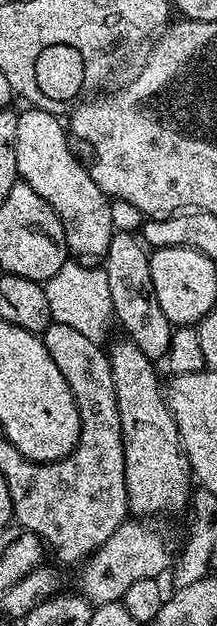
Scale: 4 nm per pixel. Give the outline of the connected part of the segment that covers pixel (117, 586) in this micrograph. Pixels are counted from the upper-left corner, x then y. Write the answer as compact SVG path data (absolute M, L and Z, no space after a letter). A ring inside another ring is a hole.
M137 518L126 519L125 523L119 526L119 530L115 530L115 534L111 534L111 538L107 538L107 542L103 542L103 546L99 546L97 551L80 565L81 573L77 576L77 584L80 595L84 596L90 604L96 606L99 604L115 604L124 601L127 590L135 582L139 582L143 578L151 578L156 580L164 577L171 568L171 555L165 549L165 540L153 528L148 528L148 523L142 522Z

